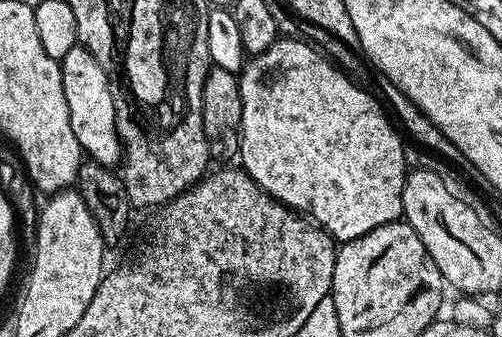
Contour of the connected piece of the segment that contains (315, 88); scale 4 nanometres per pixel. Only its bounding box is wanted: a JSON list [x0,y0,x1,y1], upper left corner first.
[238,39,406,243]

